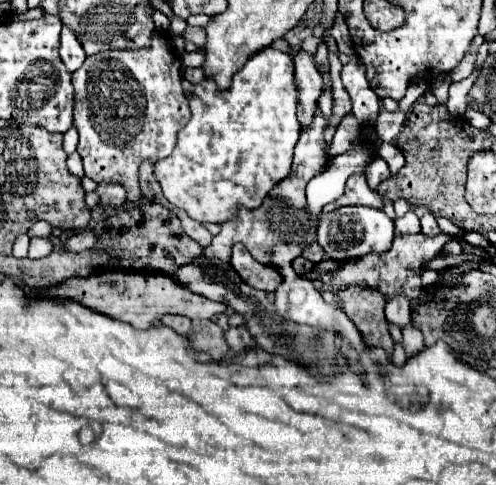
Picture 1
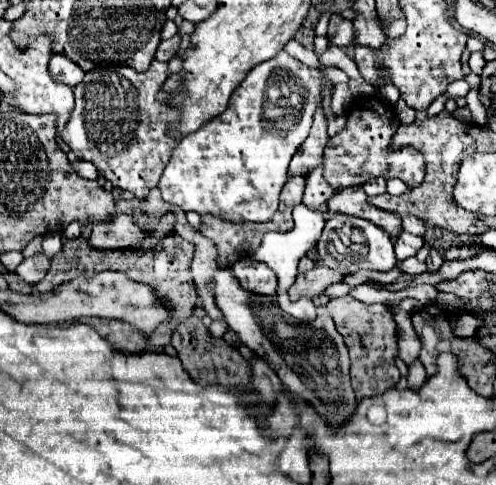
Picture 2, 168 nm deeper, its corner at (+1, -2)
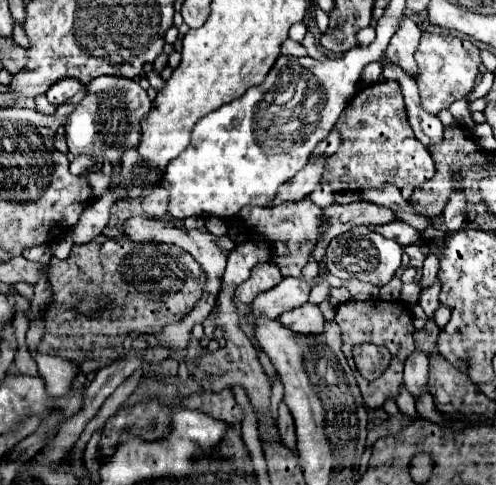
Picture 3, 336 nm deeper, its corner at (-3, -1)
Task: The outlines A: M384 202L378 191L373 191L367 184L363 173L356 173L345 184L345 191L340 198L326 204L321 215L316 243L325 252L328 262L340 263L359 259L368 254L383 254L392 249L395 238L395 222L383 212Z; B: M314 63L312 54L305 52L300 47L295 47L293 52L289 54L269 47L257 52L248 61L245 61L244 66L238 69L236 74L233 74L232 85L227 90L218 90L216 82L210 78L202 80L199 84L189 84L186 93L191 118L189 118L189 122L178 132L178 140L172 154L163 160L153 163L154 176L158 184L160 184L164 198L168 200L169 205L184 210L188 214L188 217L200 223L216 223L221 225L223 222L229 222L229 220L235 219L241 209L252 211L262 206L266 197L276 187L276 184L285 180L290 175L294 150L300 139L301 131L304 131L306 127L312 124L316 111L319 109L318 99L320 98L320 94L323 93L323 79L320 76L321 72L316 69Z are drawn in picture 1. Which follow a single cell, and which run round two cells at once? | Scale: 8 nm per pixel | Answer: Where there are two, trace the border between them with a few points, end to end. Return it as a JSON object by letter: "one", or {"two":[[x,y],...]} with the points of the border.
{"A":{"two":[[382,210],[365,205],[343,205],[323,213]]},"B":{"two":[[292,53],[297,97],[296,116],[301,130]]}}

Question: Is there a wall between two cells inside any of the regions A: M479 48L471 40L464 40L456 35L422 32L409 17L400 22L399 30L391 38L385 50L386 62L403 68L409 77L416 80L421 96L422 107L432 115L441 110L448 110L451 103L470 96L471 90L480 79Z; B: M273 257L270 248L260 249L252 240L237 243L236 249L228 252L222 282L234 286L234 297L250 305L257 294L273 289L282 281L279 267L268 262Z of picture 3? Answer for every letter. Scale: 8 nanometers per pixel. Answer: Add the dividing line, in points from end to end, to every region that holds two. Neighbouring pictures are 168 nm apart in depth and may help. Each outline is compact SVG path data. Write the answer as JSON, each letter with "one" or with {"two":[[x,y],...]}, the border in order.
{"A":{"two":[[422,32],[418,47],[413,55],[418,67],[416,79]]},"B":{"two":[[267,262],[257,262],[249,271],[249,275],[235,287]]}}

